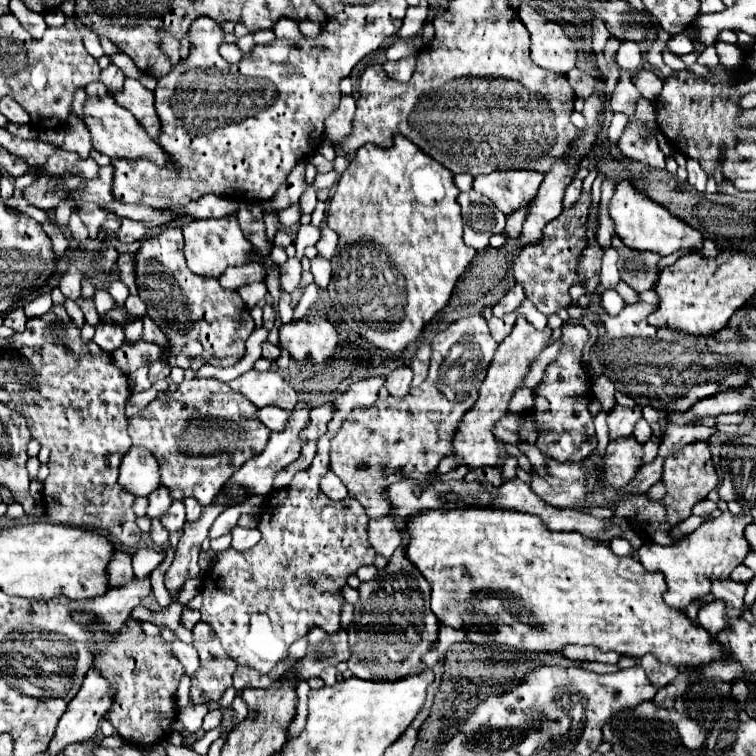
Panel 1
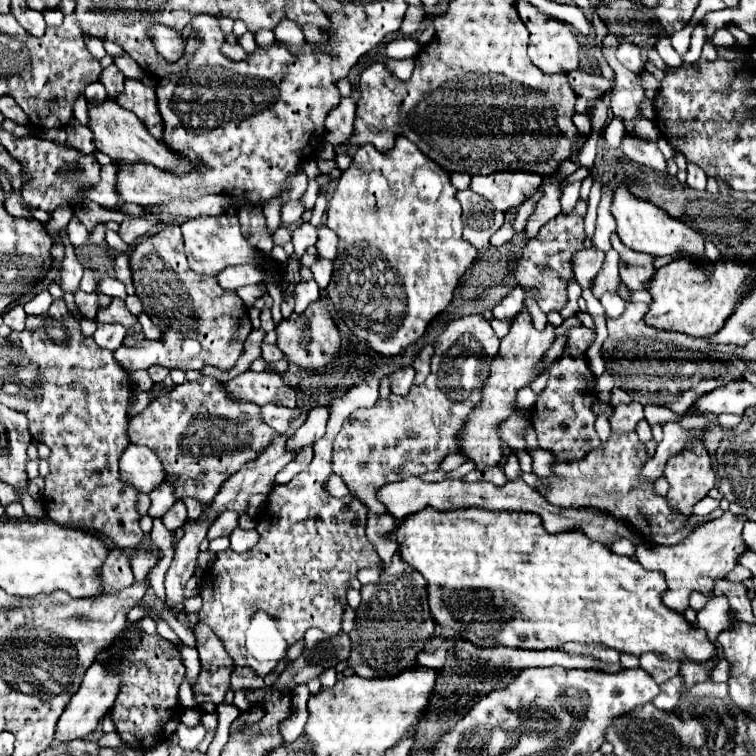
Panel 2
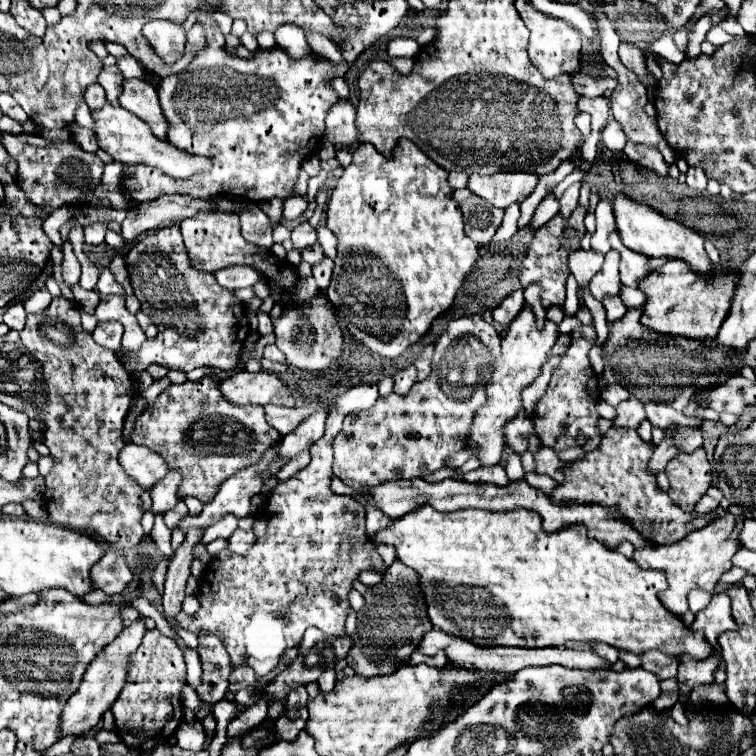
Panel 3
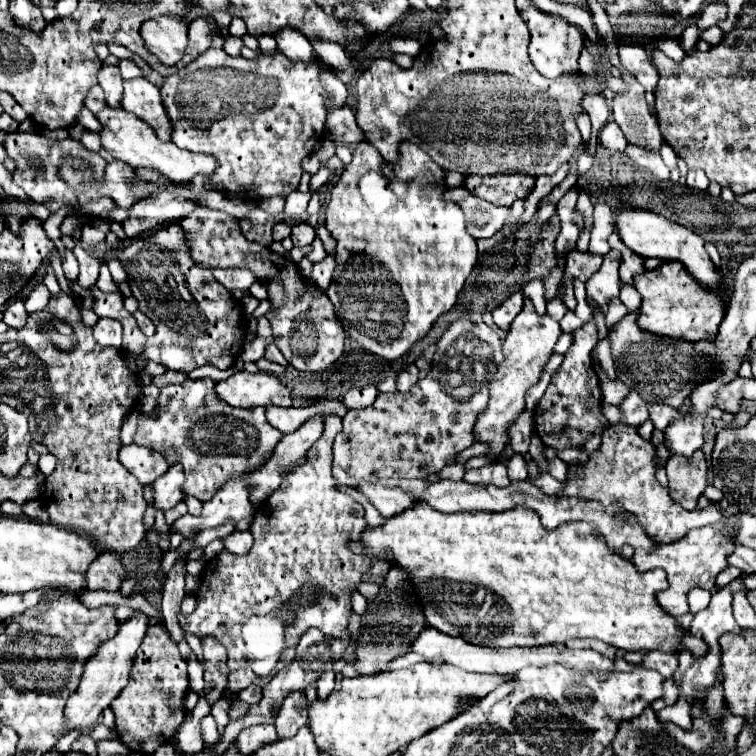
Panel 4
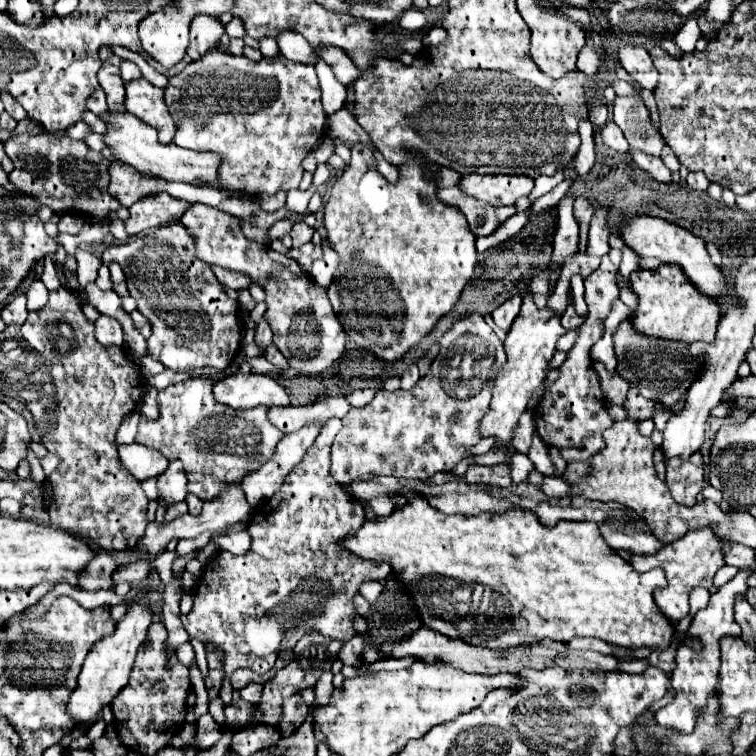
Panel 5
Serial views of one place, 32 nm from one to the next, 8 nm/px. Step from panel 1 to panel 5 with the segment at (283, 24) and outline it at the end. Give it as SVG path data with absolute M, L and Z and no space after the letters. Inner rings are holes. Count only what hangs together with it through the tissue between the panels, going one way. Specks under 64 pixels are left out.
M284 32L284 36L280 36L278 40L280 46L280 54L292 62L302 62L302 64L314 64L318 60L318 56L312 52L310 44L300 36L300 34L292 34L292 32Z

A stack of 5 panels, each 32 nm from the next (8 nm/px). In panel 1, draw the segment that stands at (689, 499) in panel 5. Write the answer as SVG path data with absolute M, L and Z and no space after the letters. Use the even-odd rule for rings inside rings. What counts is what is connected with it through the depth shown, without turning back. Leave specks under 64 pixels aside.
M704 440L692 442L684 446L682 450L670 454L664 462L664 474L662 480L666 482L666 496L664 504L668 504L668 518L670 520L686 520L692 514L692 506L708 496L710 490L718 484L718 474L712 466L712 456L708 450L708 444Z

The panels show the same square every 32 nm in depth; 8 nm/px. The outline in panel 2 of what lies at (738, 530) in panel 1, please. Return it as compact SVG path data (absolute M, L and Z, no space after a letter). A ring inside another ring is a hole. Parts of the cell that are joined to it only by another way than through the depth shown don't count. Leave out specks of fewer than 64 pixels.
M724 512L720 518L710 520L704 526L698 526L680 544L674 544L674 546L642 544L636 548L636 560L644 568L658 568L651 570L664 572L668 590L662 594L662 602L670 606L670 610L684 614L688 608L688 596L692 590L712 592L714 582L718 578L724 578L736 566L736 556L740 556L740 550L746 548L740 536L744 522L746 522L746 516L734 516L732 512Z

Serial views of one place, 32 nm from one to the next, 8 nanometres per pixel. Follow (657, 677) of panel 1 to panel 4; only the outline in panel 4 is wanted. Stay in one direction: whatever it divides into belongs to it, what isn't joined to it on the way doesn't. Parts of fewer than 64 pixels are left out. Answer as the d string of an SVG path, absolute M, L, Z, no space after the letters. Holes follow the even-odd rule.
M650 650L648 656L642 660L646 668L662 670L664 678L672 678L676 670L676 652L660 652L660 650Z

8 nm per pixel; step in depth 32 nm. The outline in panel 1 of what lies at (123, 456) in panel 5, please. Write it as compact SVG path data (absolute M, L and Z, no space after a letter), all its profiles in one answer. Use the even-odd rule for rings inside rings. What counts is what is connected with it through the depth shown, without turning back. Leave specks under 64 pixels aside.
M132 446L120 462L120 486L136 496L148 496L160 486L160 464L150 450Z

